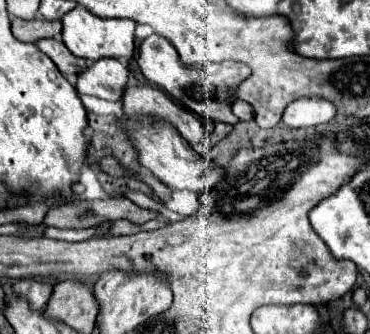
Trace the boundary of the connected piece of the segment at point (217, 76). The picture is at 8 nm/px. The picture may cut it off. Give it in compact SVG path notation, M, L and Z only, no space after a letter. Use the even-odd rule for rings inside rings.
M157 33L149 35L141 43L137 63L147 81L165 89L177 103L181 103L191 113L197 113L205 119L231 123L231 125L235 125L239 121L231 111L229 95L251 75L251 69L245 63L223 61L223 63L213 63L213 65L203 65L203 67L185 67L185 65L181 65L175 47Z

